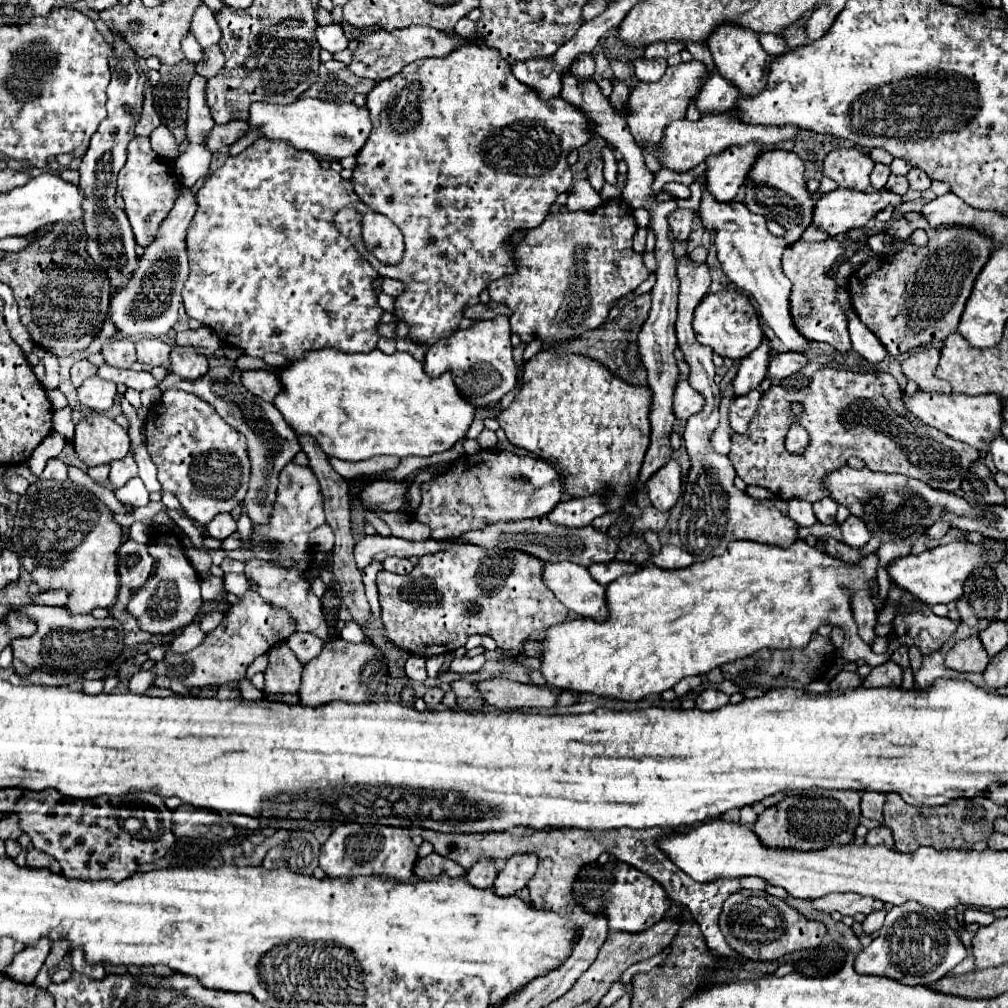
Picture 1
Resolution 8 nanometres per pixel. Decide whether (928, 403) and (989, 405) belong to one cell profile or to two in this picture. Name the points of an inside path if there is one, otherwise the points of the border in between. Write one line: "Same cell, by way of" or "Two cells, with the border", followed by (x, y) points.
Same cell, by way of (953, 414), (974, 415)

